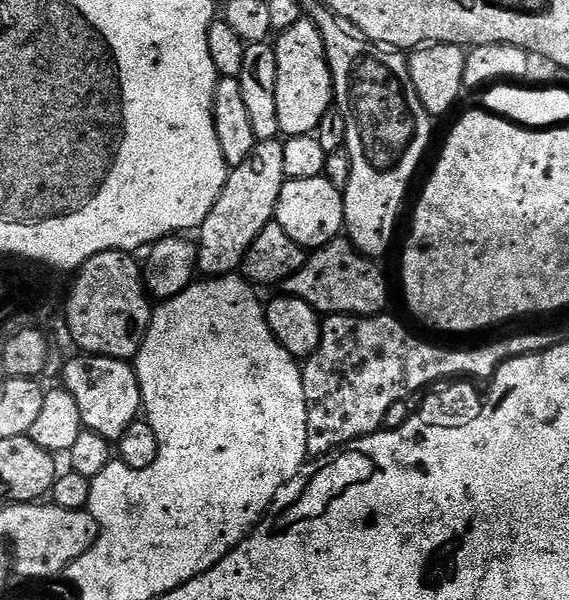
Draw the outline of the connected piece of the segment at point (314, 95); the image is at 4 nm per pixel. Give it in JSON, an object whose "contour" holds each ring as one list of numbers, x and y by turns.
{"contour":[[305,17,298,21,298,25,293,25,275,36,274,46,278,57,278,125,281,136,311,135,322,117,326,117,326,113,333,110,332,70,328,64,326,45,322,41,320,29,321,24,315,18]]}

